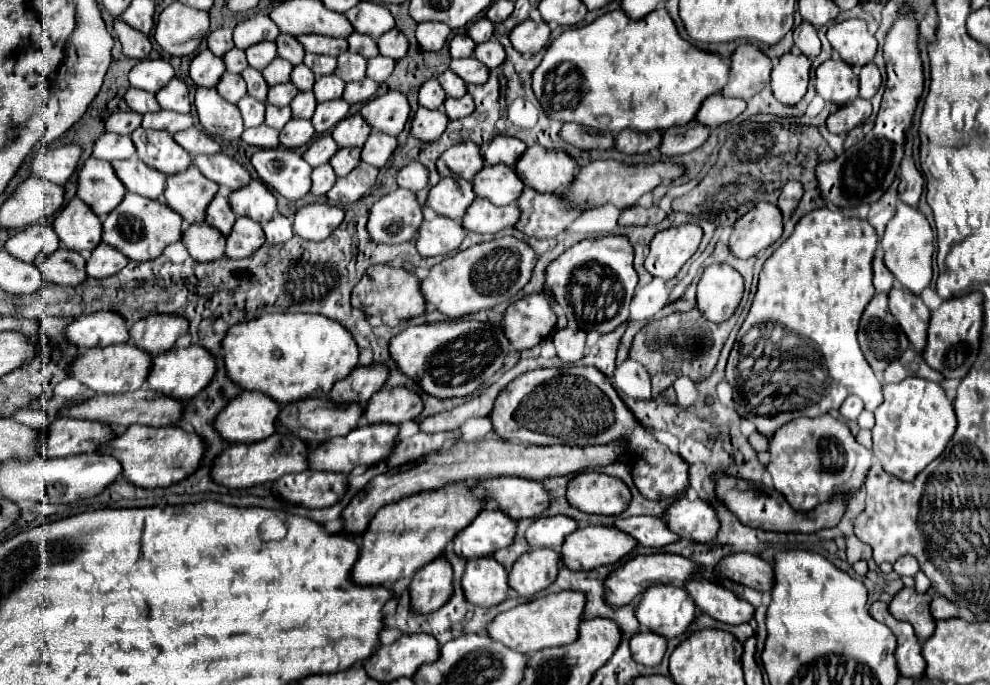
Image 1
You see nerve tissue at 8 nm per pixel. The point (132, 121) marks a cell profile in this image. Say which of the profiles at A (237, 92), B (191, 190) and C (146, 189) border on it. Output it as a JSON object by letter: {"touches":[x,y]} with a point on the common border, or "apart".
{"A":"apart","B":"apart","C":"apart"}

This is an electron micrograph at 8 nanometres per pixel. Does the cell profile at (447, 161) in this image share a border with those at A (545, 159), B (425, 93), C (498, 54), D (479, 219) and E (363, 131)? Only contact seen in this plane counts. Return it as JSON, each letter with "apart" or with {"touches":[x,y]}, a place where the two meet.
{"A":"apart","B":"apart","C":"apart","D":"apart","E":"apart"}

